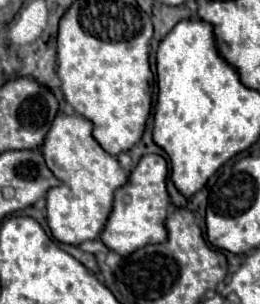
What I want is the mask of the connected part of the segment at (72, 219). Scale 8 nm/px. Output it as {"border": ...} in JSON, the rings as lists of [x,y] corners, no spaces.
{"border":[[[58,113],[42,147],[50,171],[62,181],[62,185],[52,187],[46,195],[46,219],[54,239],[66,245],[98,239],[112,211],[114,191],[128,183],[126,171],[116,157],[100,147],[92,137],[92,129],[94,125],[80,115]]]}

